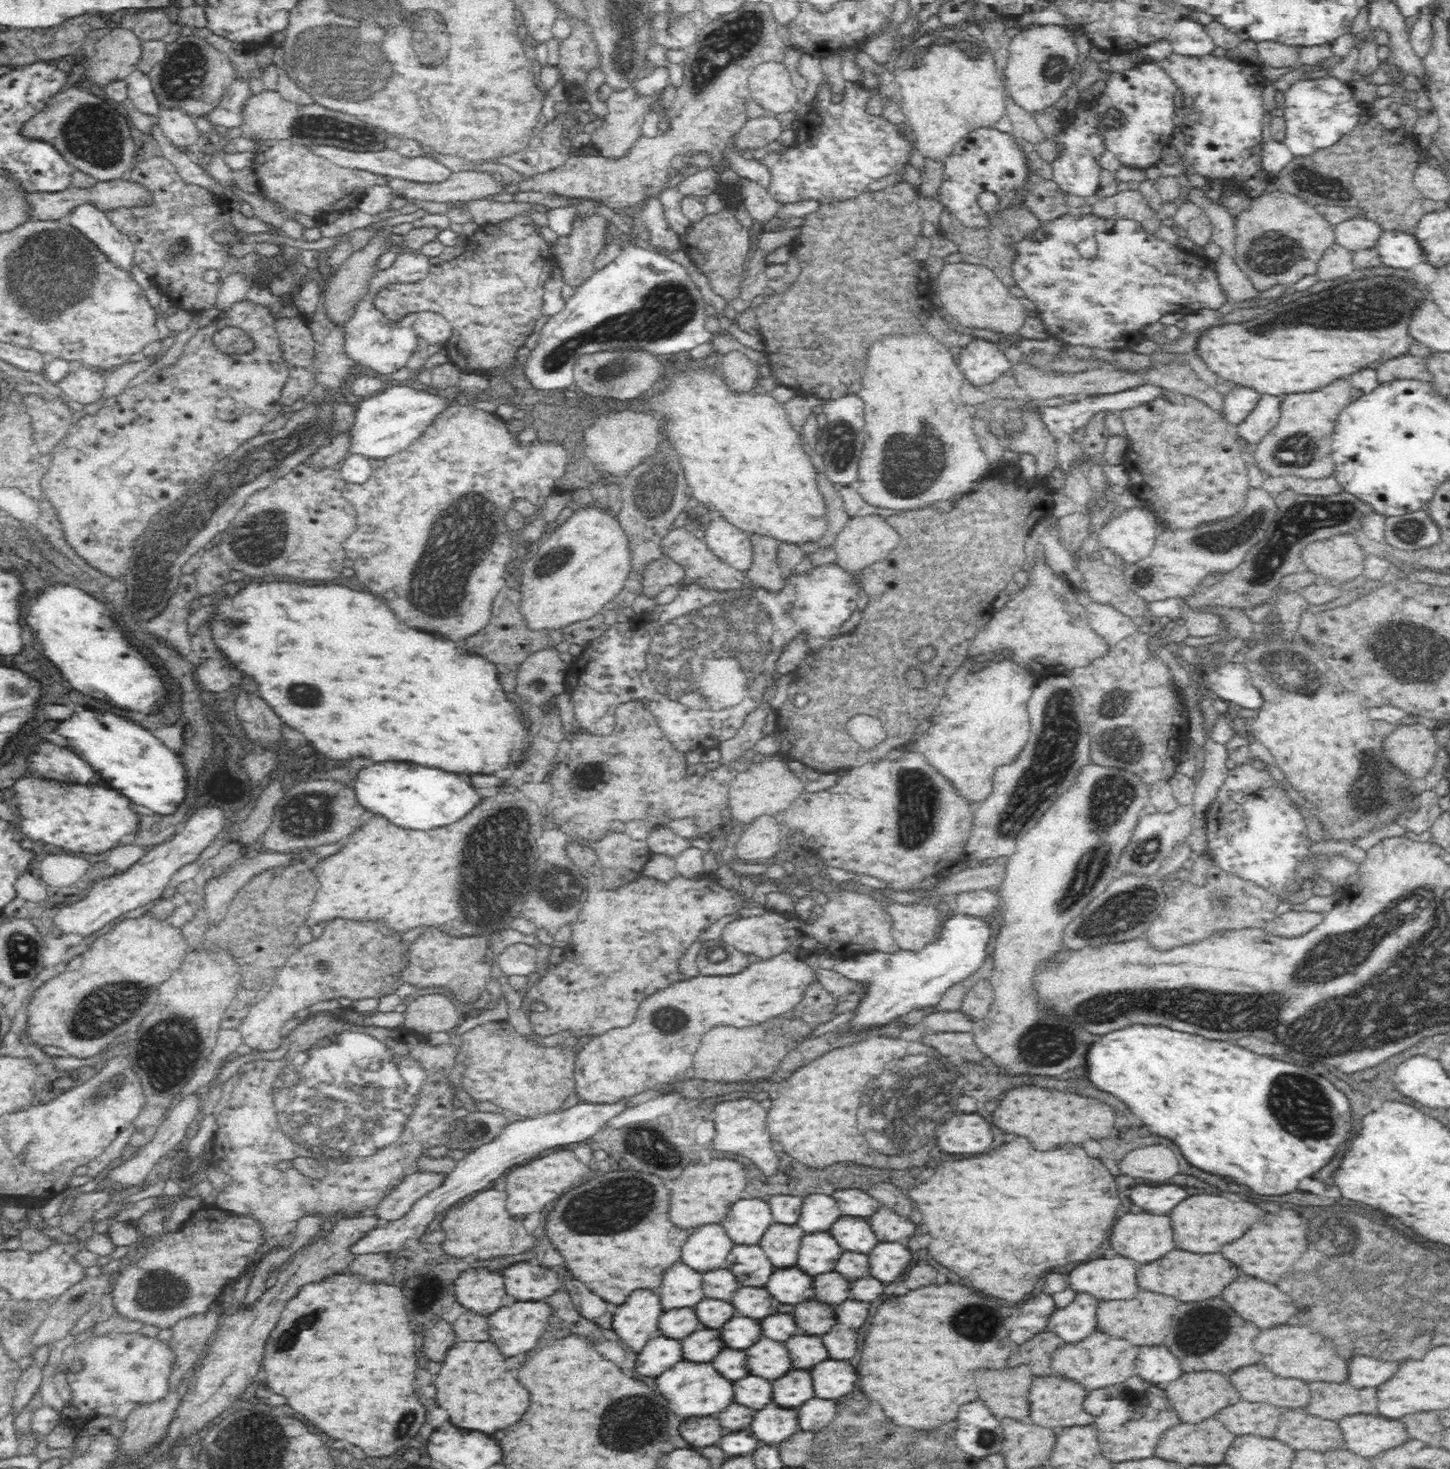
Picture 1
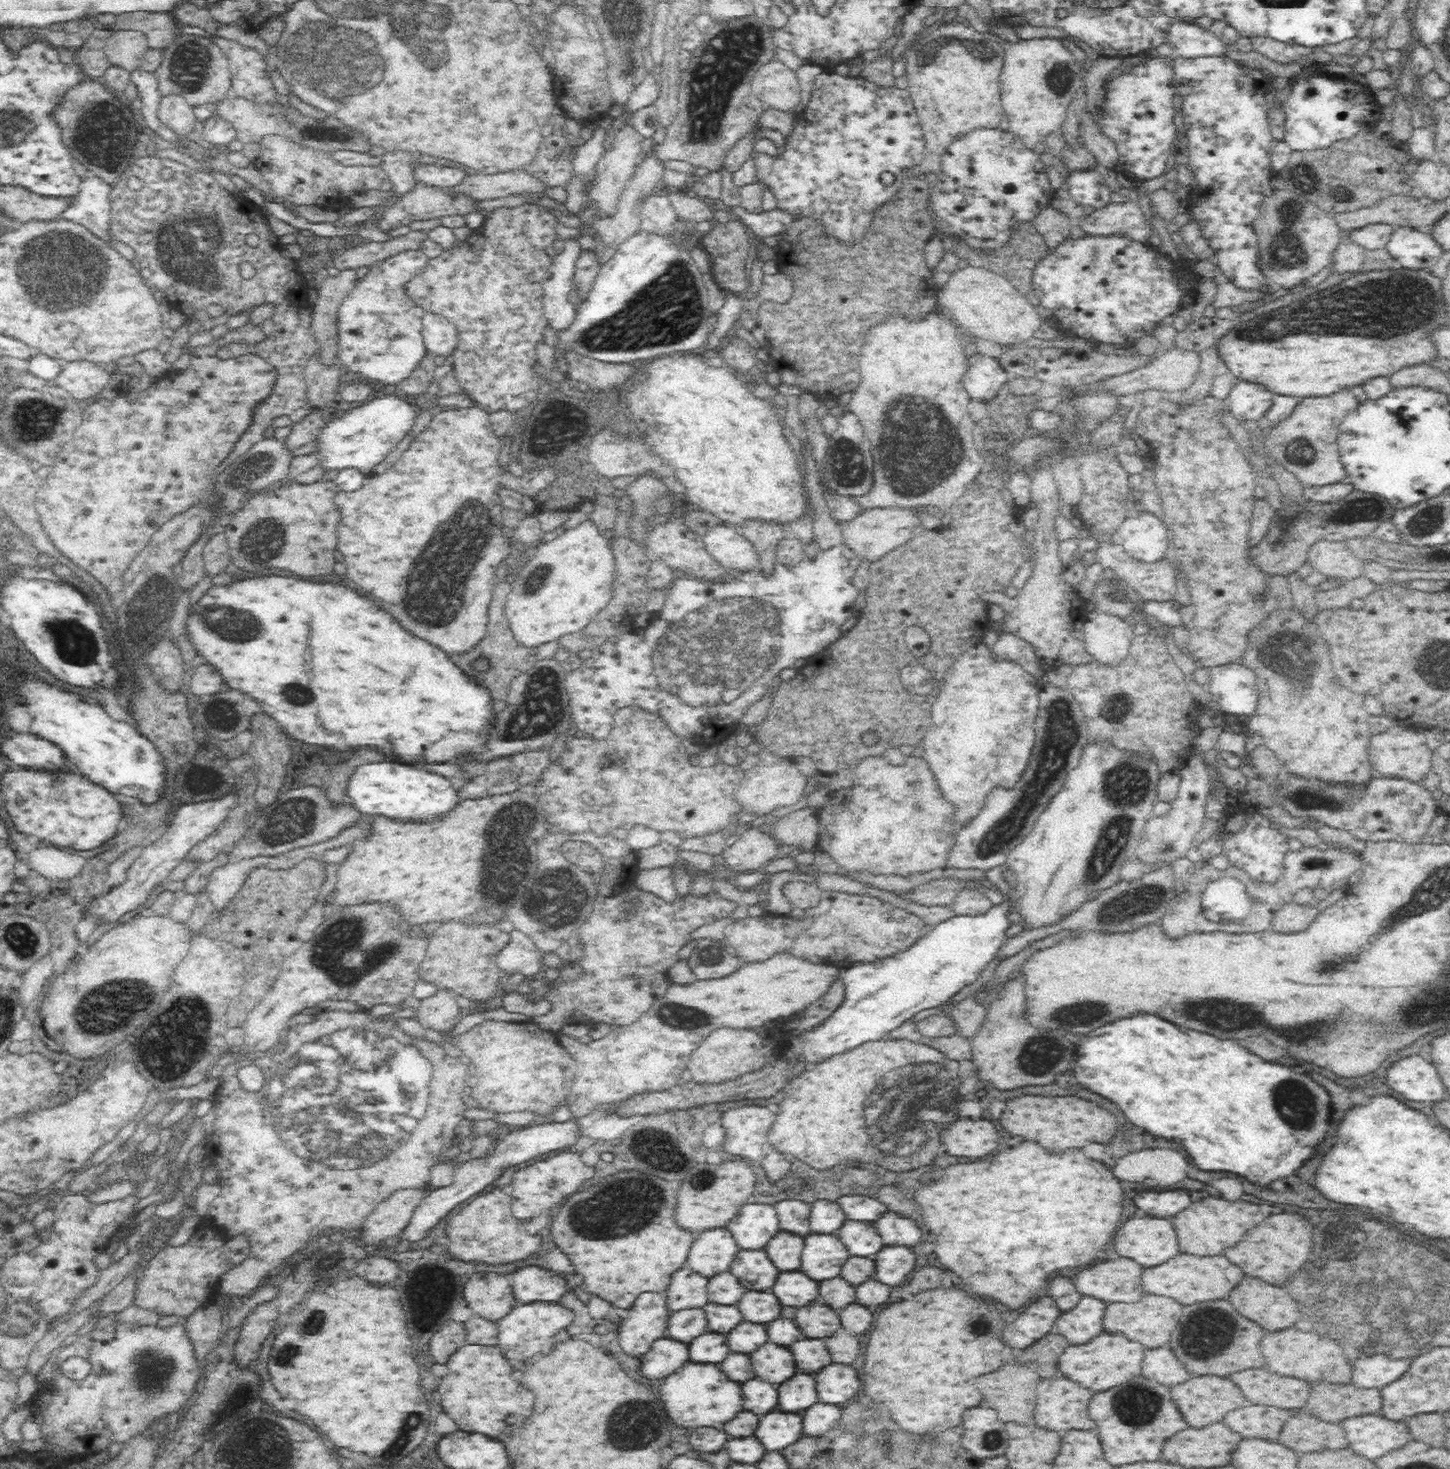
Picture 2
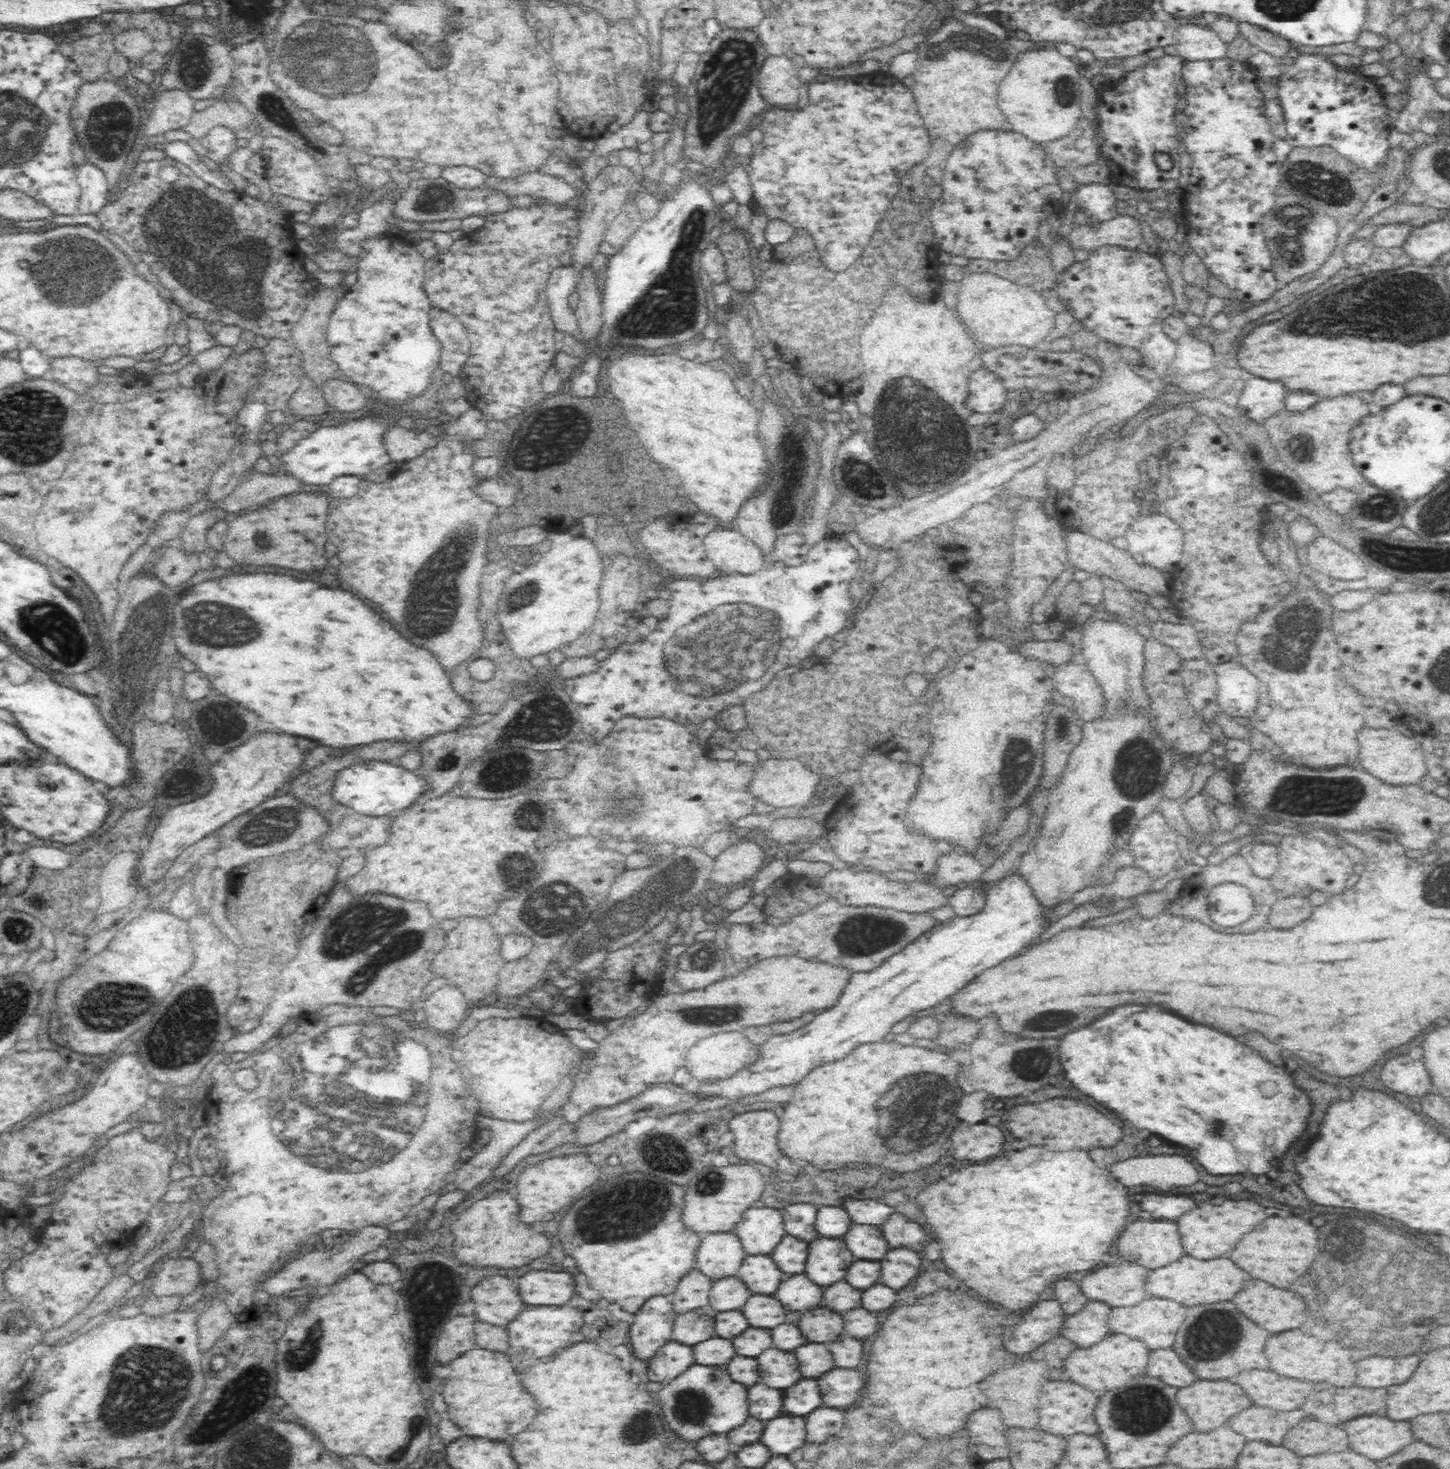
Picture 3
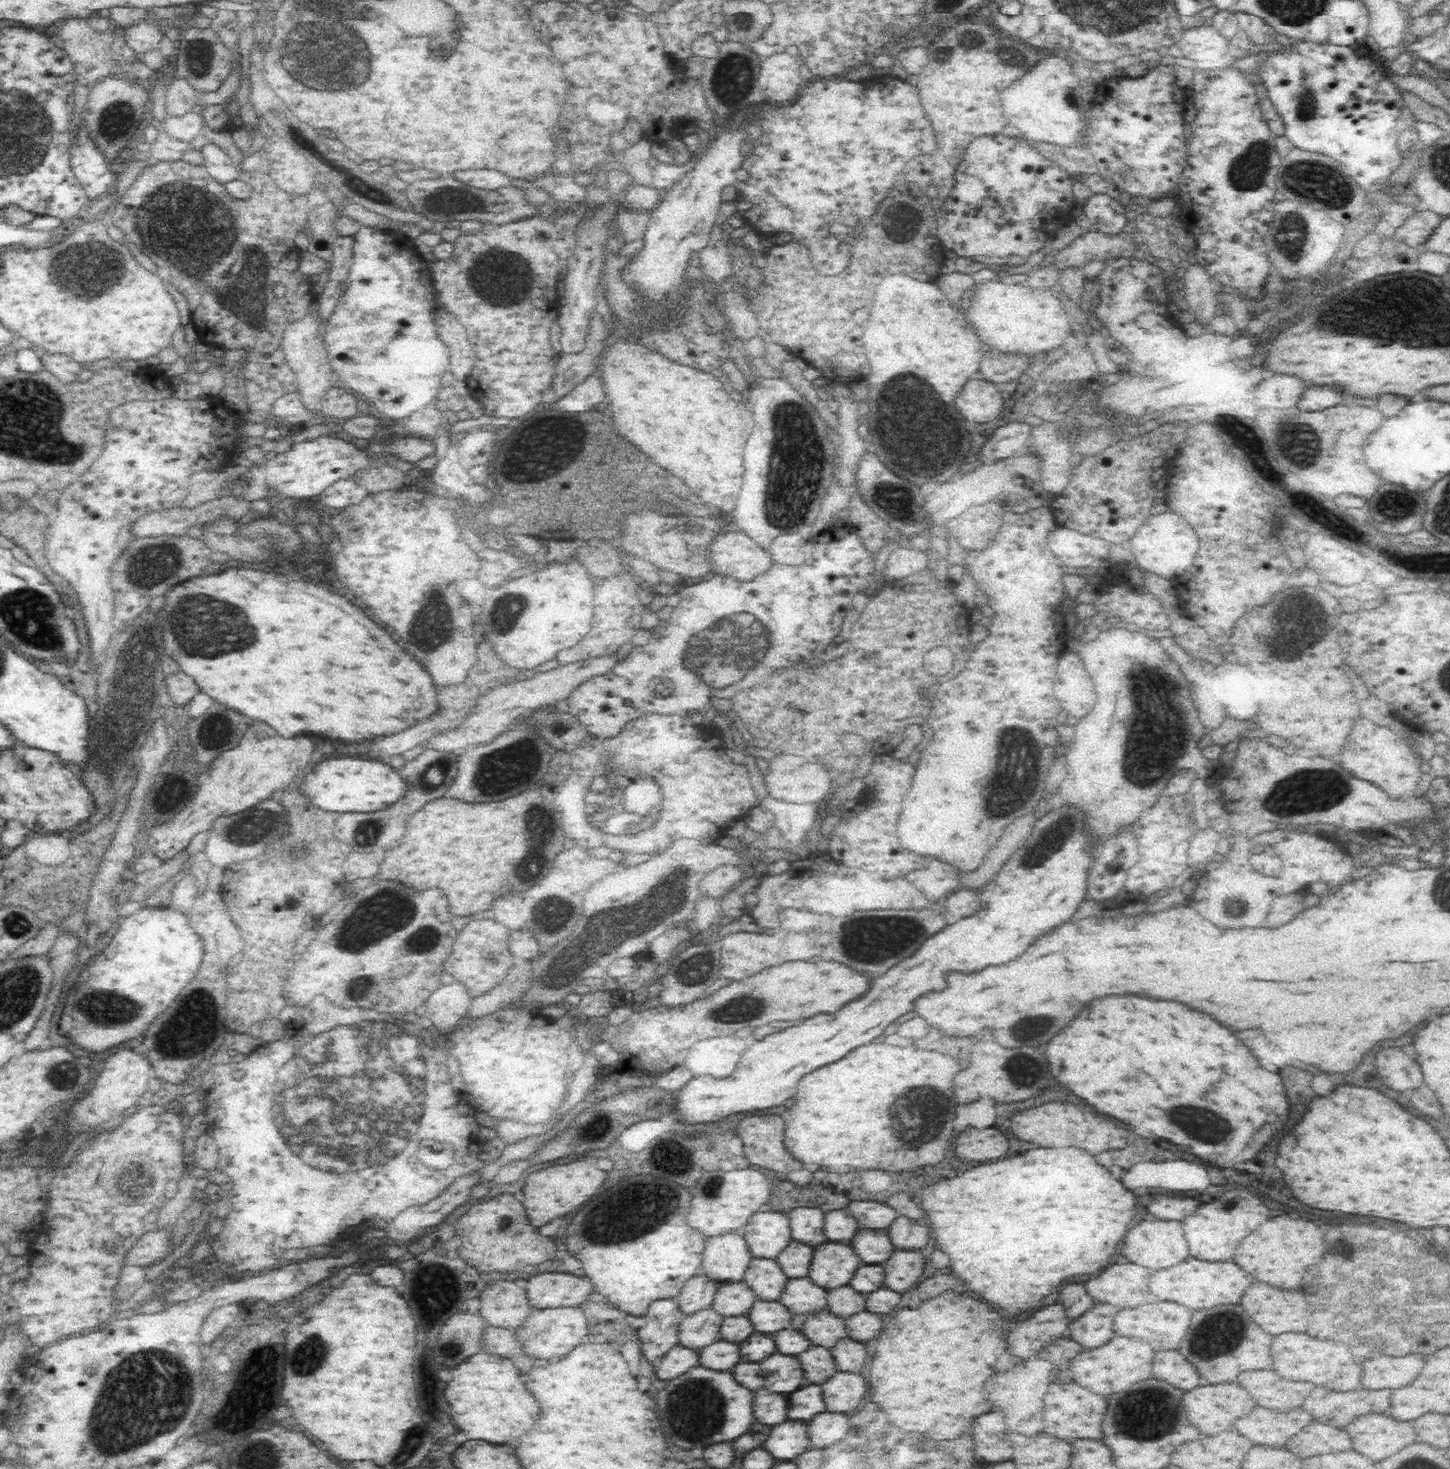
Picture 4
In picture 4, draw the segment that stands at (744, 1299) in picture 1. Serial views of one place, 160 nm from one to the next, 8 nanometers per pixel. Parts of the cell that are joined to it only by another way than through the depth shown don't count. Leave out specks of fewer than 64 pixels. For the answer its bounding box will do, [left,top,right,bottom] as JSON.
[746,1300,798,1332]

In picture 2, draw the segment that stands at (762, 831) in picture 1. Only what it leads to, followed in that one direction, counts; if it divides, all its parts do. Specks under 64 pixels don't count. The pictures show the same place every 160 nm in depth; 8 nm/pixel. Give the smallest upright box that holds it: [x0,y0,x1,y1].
[722,827,783,872]

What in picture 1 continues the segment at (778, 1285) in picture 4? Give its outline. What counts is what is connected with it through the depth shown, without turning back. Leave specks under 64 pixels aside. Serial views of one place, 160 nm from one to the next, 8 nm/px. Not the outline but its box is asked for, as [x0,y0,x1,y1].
[725,1244,776,1288]

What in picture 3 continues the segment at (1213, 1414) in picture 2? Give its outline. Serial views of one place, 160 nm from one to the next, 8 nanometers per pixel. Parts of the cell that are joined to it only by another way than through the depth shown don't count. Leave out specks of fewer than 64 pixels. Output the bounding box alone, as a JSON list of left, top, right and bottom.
[1178,1380,1250,1432]

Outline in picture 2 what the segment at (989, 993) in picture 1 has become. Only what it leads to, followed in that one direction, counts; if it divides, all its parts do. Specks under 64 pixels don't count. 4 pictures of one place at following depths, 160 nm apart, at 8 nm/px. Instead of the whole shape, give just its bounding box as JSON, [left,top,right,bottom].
[949,993,986,1038]

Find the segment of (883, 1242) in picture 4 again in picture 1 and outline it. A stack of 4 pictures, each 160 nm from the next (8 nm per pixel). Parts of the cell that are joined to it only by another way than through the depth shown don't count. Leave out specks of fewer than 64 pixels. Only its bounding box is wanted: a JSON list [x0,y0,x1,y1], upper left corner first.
[830,1215,878,1254]

